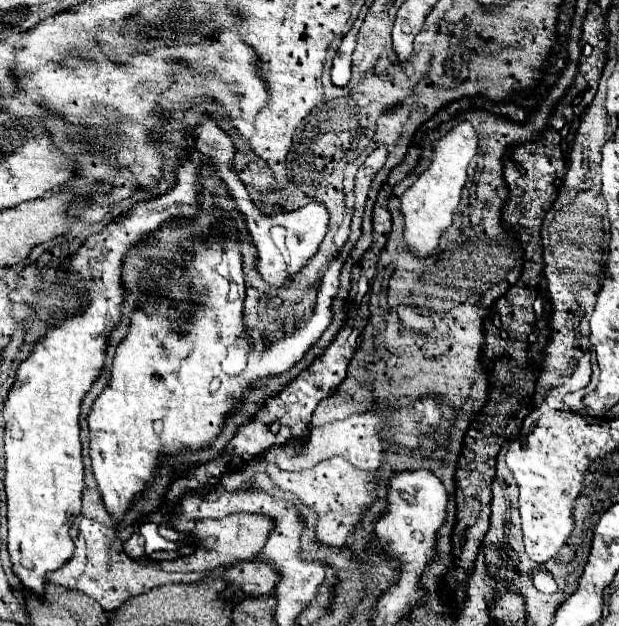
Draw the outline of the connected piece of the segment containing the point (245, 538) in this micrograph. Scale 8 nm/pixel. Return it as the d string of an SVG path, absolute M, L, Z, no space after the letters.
M237 513L227 515L223 519L201 519L197 521L197 547L193 555L177 557L171 563L163 561L157 563L165 571L213 571L217 567L231 567L239 561L251 561L259 551L265 547L271 531L275 529L275 521L269 515L255 515L255 513Z

